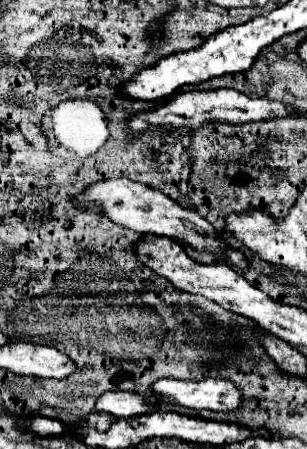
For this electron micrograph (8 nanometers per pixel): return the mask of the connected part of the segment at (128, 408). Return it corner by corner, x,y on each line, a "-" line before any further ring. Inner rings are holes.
106,391
96,399
96,411
108,413
116,419
120,417
132,417
132,415
144,415
150,413
156,405
144,401
136,393
124,393
124,391

